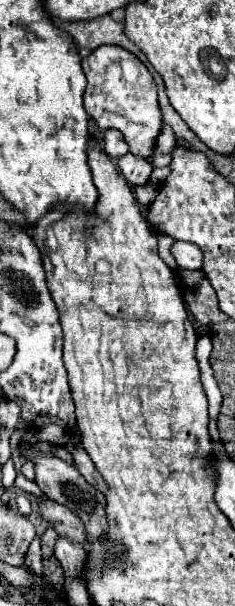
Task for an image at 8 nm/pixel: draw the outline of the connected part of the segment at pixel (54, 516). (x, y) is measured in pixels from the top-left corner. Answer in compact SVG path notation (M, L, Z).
M45 497L39 499L39 511L41 517L51 523L59 535L65 535L67 539L73 539L77 543L85 543L87 541L87 531L85 525L81 523L81 519L69 511L69 507L61 507L57 503L49 503Z

